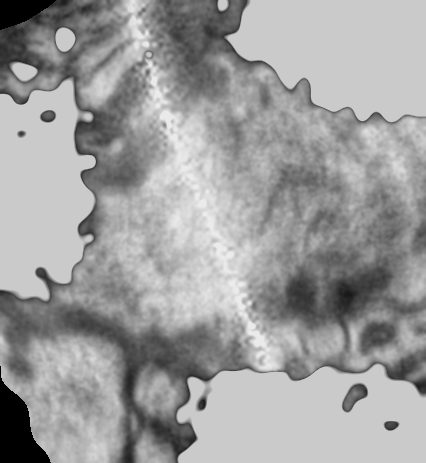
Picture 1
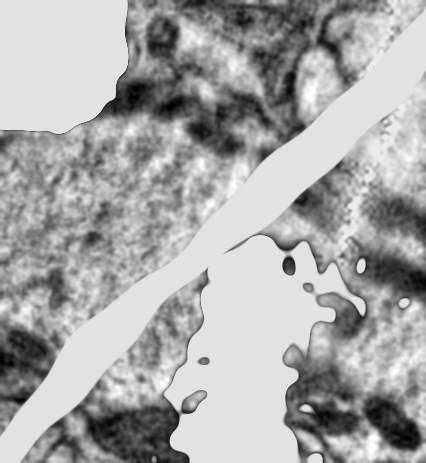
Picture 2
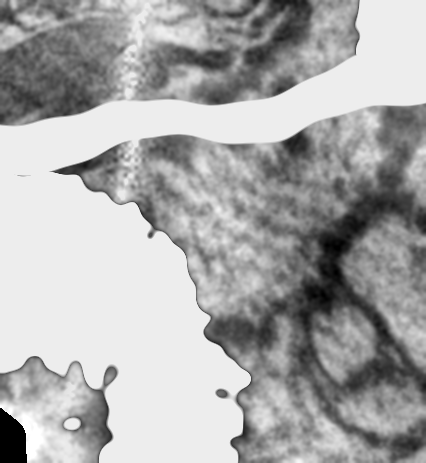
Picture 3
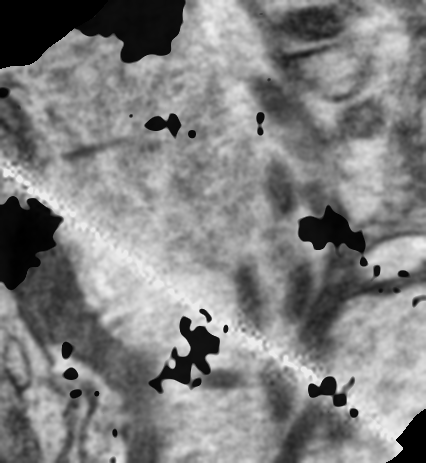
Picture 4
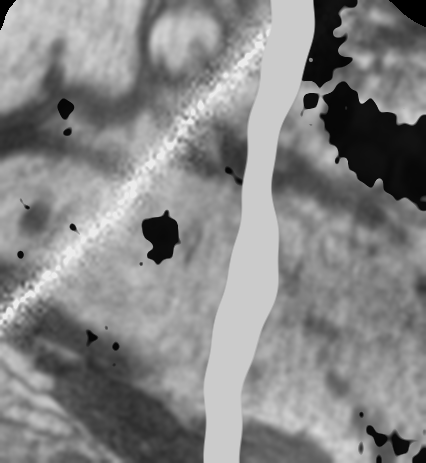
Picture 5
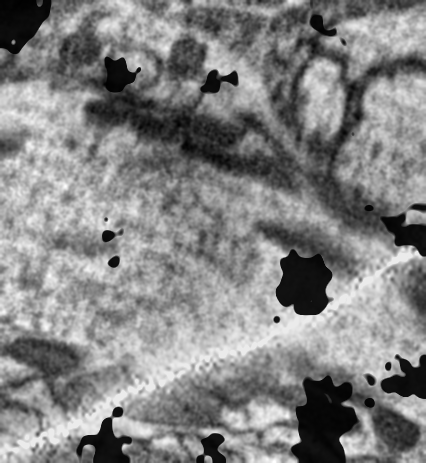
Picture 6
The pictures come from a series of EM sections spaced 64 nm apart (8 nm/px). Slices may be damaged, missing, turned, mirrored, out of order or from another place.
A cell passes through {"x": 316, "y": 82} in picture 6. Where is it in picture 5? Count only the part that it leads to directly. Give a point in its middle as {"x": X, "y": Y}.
{"x": 174, "y": 39}

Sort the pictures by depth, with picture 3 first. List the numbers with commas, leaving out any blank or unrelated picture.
3, 1, 5, 6, 2, 4

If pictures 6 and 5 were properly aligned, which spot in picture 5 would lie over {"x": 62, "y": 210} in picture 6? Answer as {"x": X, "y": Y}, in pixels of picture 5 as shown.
{"x": 347, "y": 308}

